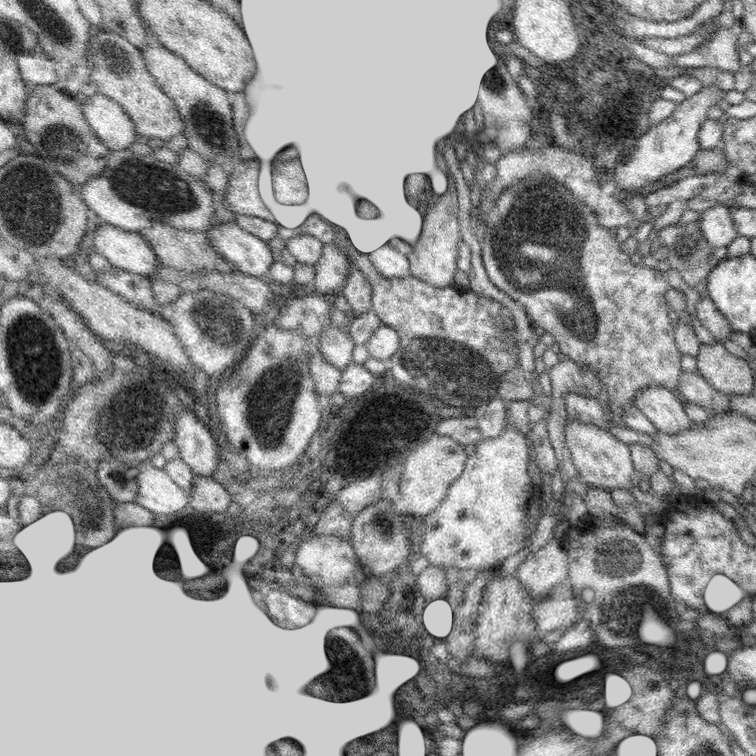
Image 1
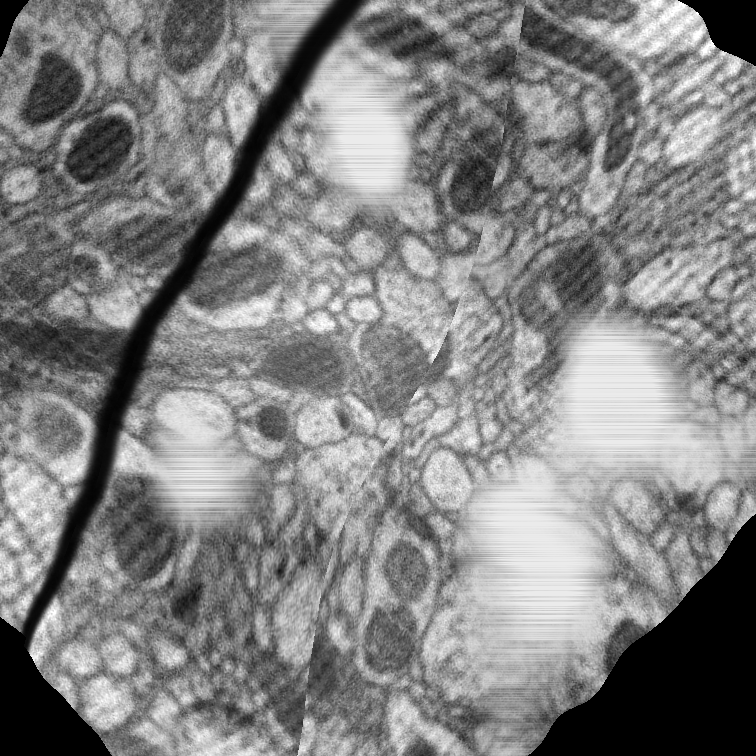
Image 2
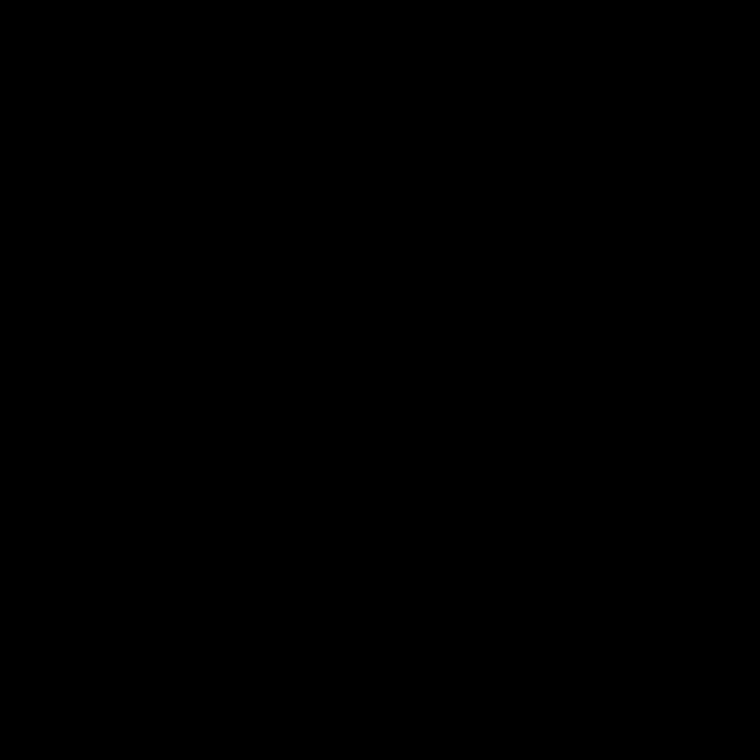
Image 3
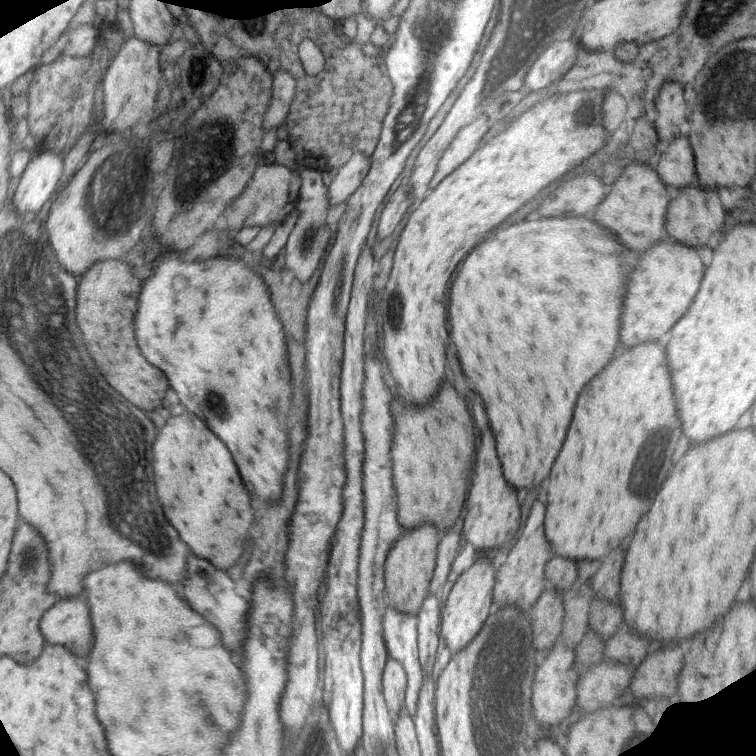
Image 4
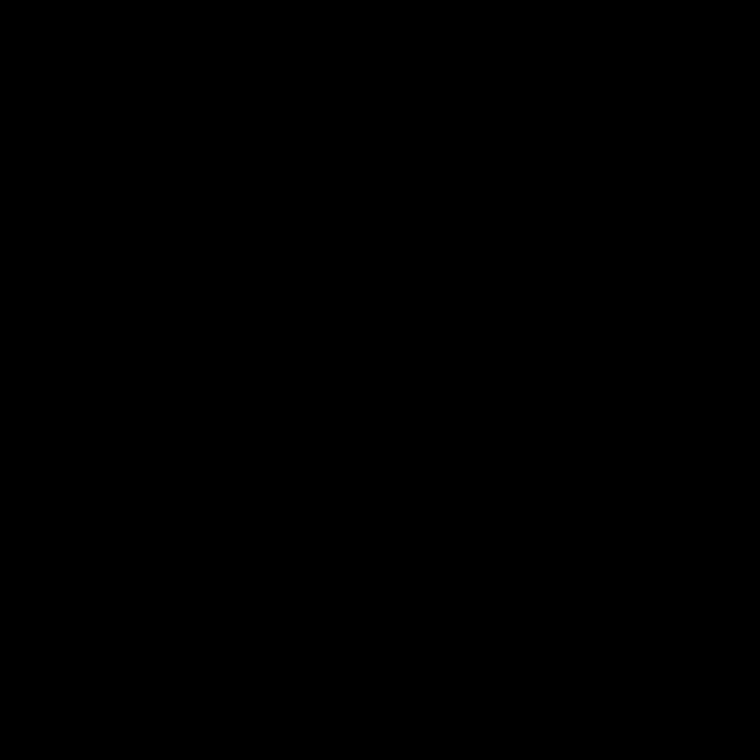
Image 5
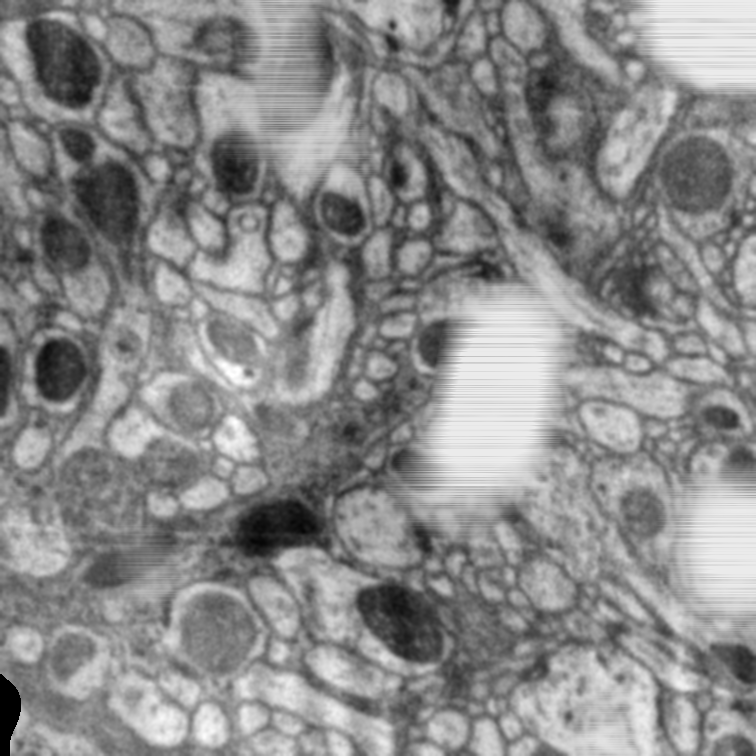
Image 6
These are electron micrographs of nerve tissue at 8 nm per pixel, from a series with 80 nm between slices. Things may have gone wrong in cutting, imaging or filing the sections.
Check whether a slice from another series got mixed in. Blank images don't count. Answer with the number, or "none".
4

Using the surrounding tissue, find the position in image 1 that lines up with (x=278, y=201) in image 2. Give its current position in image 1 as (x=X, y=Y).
(x=291, y=301)

